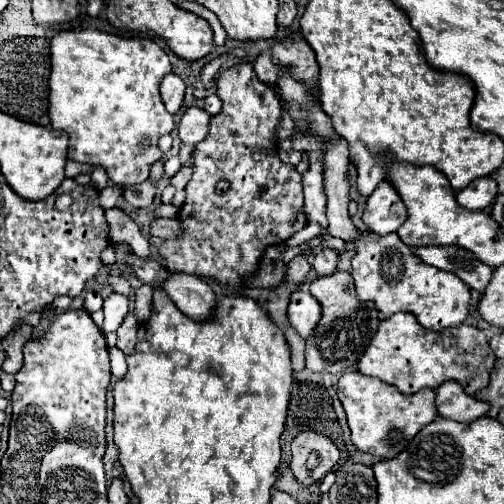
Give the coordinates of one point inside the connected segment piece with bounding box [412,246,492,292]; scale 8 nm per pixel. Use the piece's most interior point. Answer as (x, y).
(464, 264)

